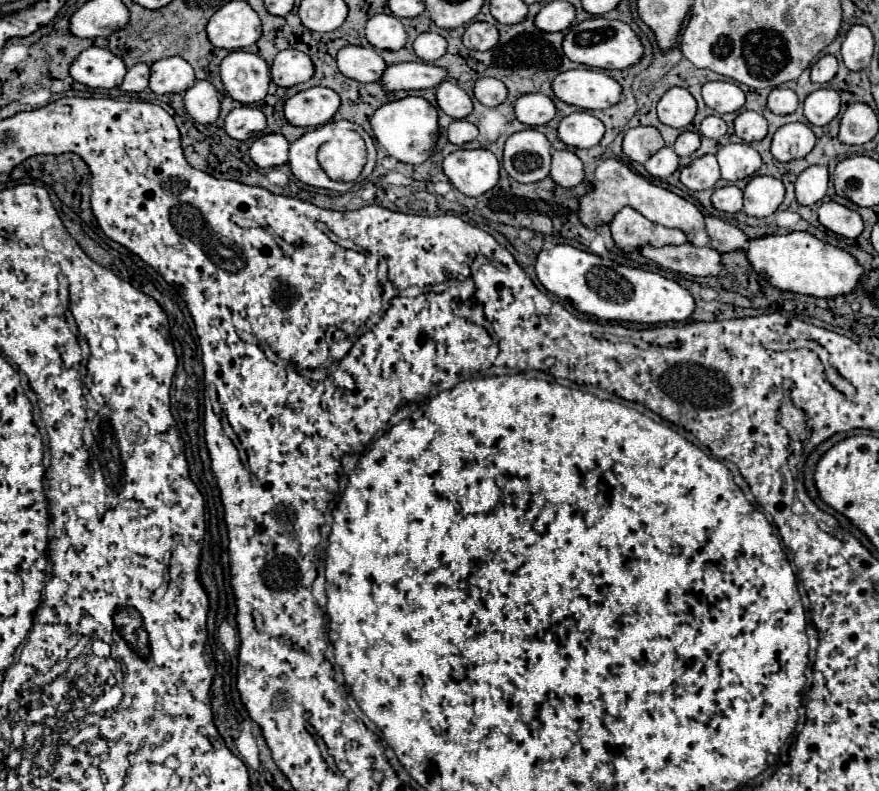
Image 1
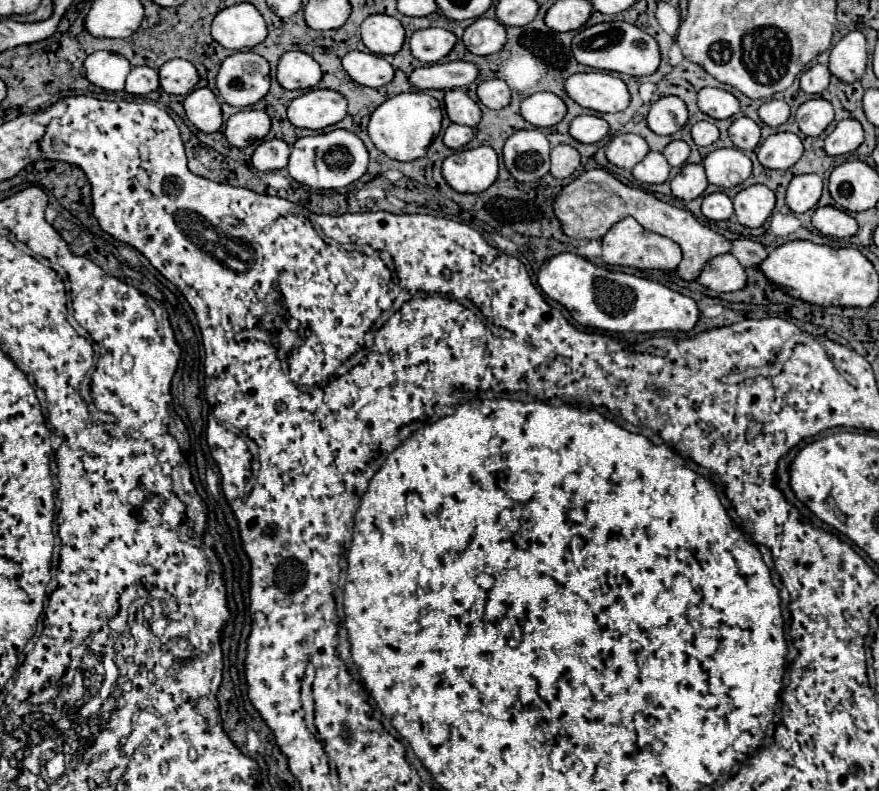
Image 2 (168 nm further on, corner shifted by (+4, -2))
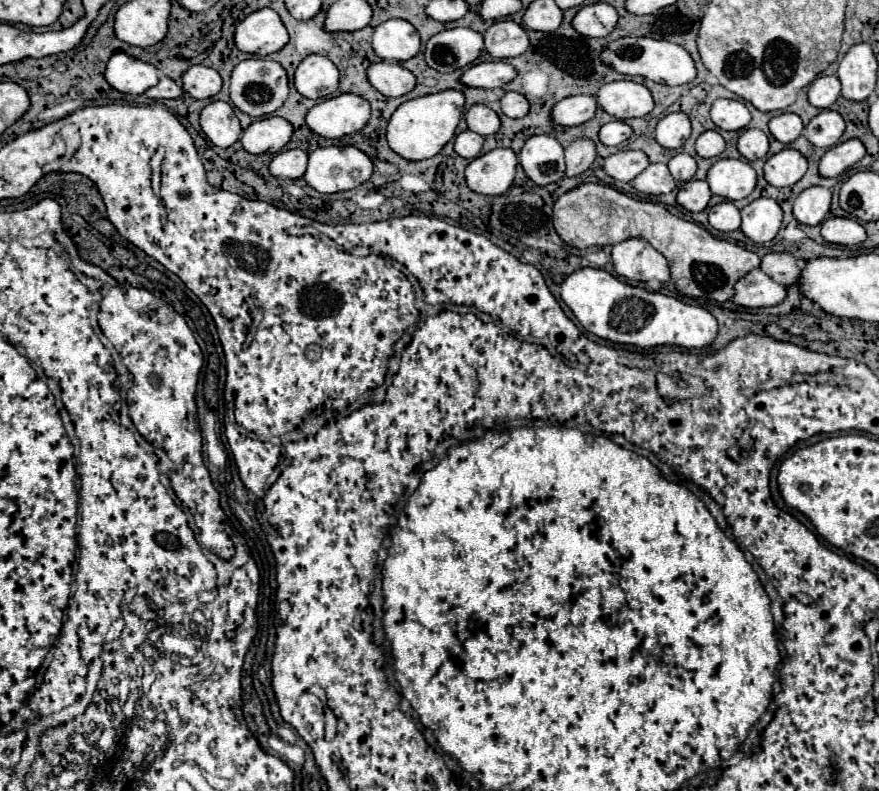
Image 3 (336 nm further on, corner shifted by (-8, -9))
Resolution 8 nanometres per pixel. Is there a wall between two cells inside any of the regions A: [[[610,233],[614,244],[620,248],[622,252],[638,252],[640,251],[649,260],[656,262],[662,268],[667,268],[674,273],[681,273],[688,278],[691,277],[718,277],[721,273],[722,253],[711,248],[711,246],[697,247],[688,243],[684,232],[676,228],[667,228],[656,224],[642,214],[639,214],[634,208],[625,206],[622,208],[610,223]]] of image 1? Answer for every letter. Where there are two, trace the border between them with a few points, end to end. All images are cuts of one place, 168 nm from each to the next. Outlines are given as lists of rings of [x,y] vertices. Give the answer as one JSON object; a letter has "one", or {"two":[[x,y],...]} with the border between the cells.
{"A":{"two":[[687,241],[679,245],[670,244],[661,247],[645,245],[641,251]]}}

